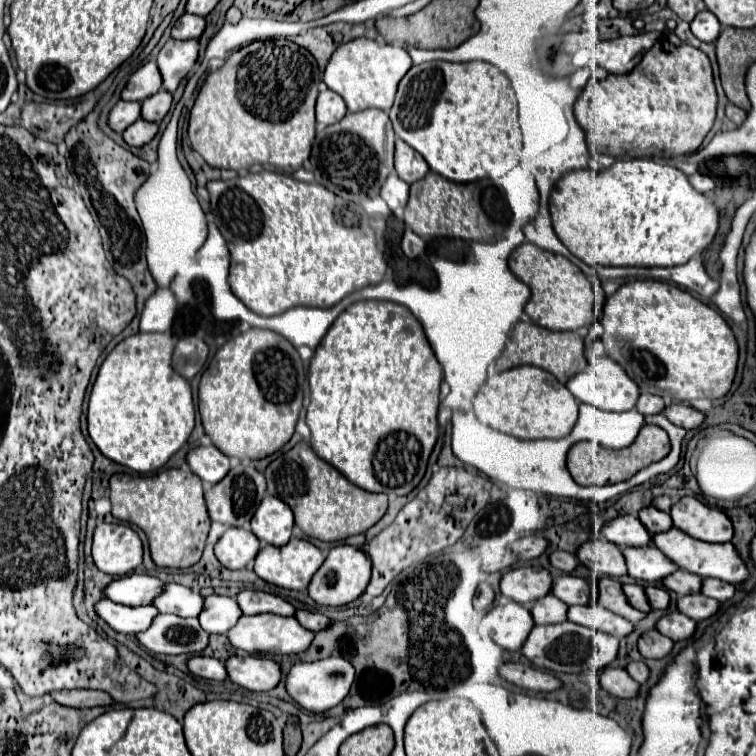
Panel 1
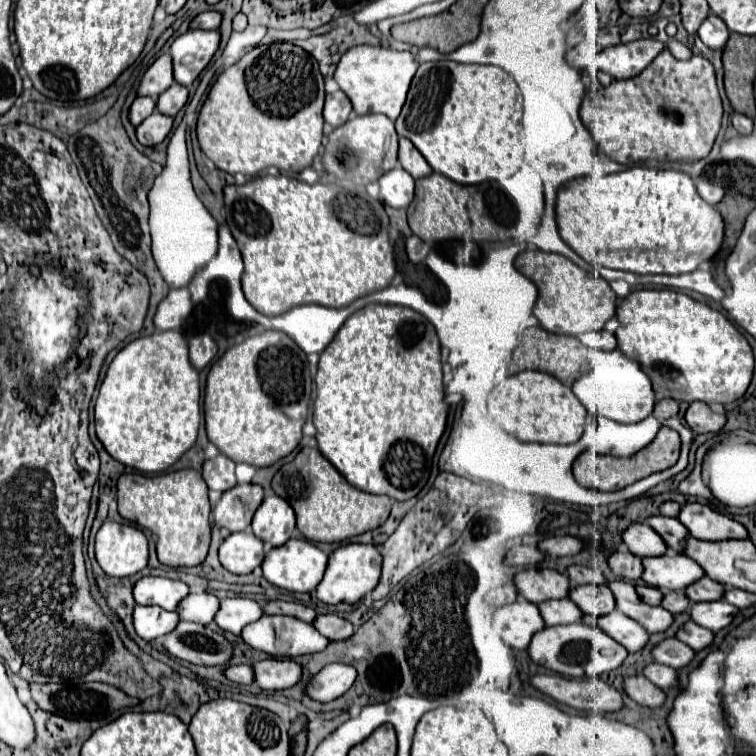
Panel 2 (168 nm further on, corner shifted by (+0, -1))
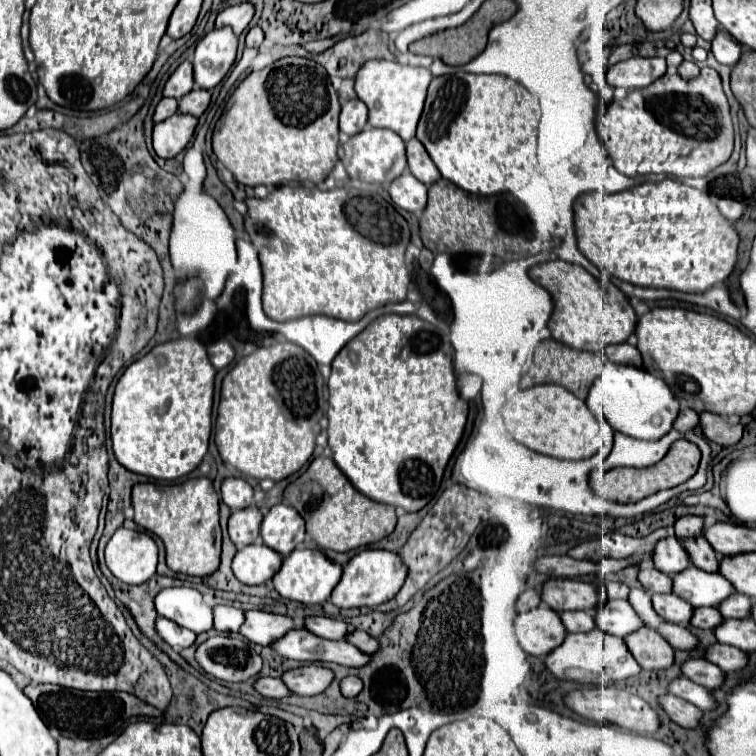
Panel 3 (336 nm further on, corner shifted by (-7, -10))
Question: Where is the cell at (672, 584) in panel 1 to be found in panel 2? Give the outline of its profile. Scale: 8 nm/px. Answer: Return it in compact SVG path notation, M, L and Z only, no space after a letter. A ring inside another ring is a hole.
M704 577L704 581L696 581L694 585L690 585L686 589L686 595L690 597L692 603L698 603L698 601L716 601L716 599L722 599L724 597L724 585L720 583L712 583L710 577Z

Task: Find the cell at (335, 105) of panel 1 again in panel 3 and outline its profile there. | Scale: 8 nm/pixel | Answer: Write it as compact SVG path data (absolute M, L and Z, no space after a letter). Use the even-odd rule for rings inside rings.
M349 100L341 106L341 114L339 114L339 128L341 132L353 136L357 132L363 130L367 122L367 106L361 100Z

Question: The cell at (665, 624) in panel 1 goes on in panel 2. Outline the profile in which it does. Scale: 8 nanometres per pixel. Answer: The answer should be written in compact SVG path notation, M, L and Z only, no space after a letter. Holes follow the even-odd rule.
M694 621L684 623L680 627L680 631L678 631L676 637L680 641L684 641L686 645L690 645L694 651L702 651L702 649L710 647L712 641L714 641L714 633L708 631L708 629L704 629L704 627L700 627L700 625L696 625Z

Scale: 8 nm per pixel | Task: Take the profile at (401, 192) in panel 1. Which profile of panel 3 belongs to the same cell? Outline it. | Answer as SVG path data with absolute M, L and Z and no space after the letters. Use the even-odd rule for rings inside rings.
M405 172L397 180L391 182L389 186L389 196L395 206L411 212L411 214L421 214L425 204L427 204L427 186L419 182L413 174Z

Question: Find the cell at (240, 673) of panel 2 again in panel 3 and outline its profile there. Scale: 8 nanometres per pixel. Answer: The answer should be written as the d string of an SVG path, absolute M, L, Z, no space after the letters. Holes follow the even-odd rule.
M257 678L253 688L261 694L261 696L267 696L267 698L283 698L283 696L289 696L291 692L283 686L283 682L279 678Z

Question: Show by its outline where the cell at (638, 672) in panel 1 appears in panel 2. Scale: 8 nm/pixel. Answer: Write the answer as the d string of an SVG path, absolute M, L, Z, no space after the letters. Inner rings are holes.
M650 663L650 665L644 669L644 675L646 675L654 685L658 685L660 689L670 689L670 687L678 685L678 671L672 669L672 667L660 665L660 663Z

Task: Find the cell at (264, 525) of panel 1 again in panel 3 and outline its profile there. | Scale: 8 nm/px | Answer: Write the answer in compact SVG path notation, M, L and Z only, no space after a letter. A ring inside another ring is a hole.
M277 504L263 518L261 538L281 556L289 556L305 538L305 522L289 504Z

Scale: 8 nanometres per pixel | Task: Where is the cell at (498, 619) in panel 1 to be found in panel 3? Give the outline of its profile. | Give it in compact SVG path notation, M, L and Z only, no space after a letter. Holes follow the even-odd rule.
M545 604L537 608L517 614L515 618L515 636L519 646L531 656L547 656L553 648L557 648L567 630L559 620L559 614Z

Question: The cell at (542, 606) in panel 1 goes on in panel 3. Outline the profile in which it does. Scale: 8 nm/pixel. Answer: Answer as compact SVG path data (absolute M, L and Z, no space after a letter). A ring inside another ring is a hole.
M561 612L559 618L567 632L589 632L595 628L593 612Z

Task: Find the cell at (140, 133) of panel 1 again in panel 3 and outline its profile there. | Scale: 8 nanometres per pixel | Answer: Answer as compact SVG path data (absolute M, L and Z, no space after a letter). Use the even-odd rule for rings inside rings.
M173 114L171 118L155 124L153 128L153 148L161 158L175 158L193 138L197 118L187 114Z

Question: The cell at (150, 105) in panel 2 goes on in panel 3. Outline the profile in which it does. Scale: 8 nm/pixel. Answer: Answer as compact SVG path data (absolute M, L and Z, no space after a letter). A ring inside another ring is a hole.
M163 98L153 114L153 122L163 122L165 118L173 116L177 112L177 100L175 98Z

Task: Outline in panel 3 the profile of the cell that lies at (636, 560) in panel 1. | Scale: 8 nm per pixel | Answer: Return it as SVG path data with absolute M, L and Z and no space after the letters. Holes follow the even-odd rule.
M689 566L673 576L673 592L691 606L717 606L733 592L733 586L717 572L703 572Z

